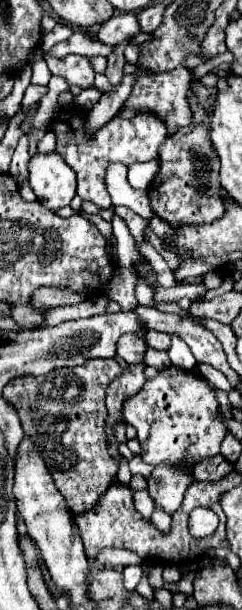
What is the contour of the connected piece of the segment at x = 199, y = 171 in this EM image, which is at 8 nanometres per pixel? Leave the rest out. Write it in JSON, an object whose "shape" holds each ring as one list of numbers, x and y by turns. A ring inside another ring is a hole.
{"shape":[[205,123,179,129,175,137,169,137,159,147,159,171,147,191,153,211,171,227,207,225,223,215,219,157,209,141,209,127]]}

